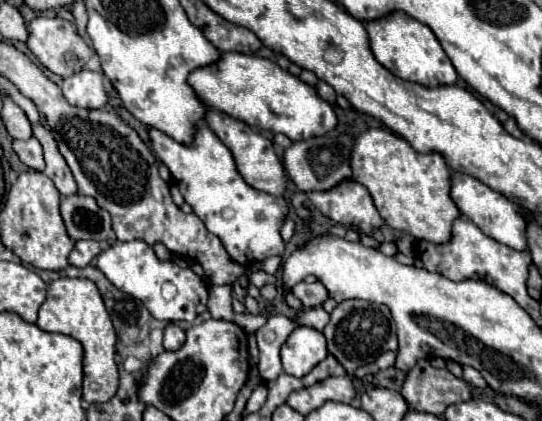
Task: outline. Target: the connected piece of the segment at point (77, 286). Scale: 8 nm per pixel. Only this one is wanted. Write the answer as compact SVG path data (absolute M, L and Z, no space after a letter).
M62 277L48 285L46 301L40 307L36 325L44 331L64 333L74 337L84 347L84 387L82 399L86 403L110 401L118 391L118 363L116 363L116 331L104 307L96 283L90 279Z

